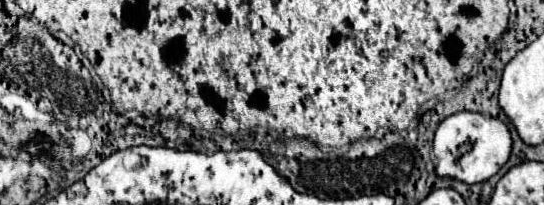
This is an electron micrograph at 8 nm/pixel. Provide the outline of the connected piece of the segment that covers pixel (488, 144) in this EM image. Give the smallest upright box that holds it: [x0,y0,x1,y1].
[433,113,511,183]

